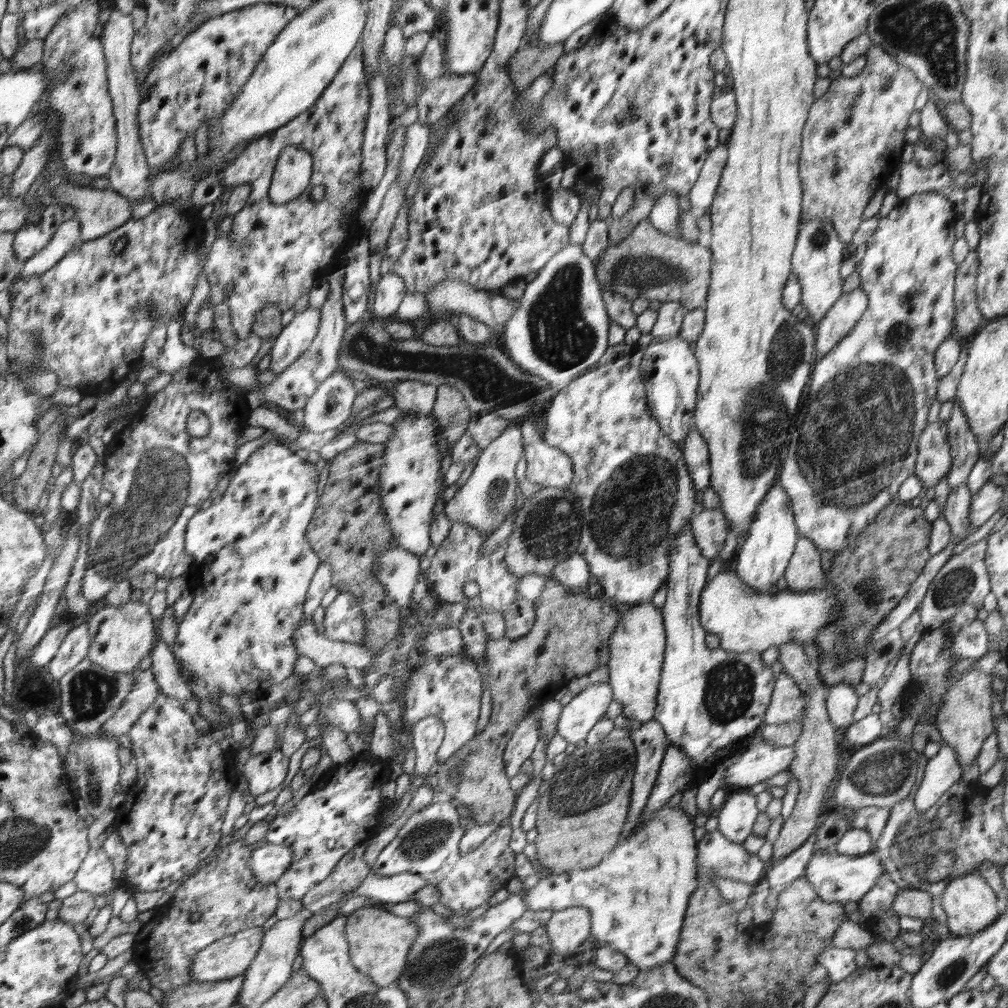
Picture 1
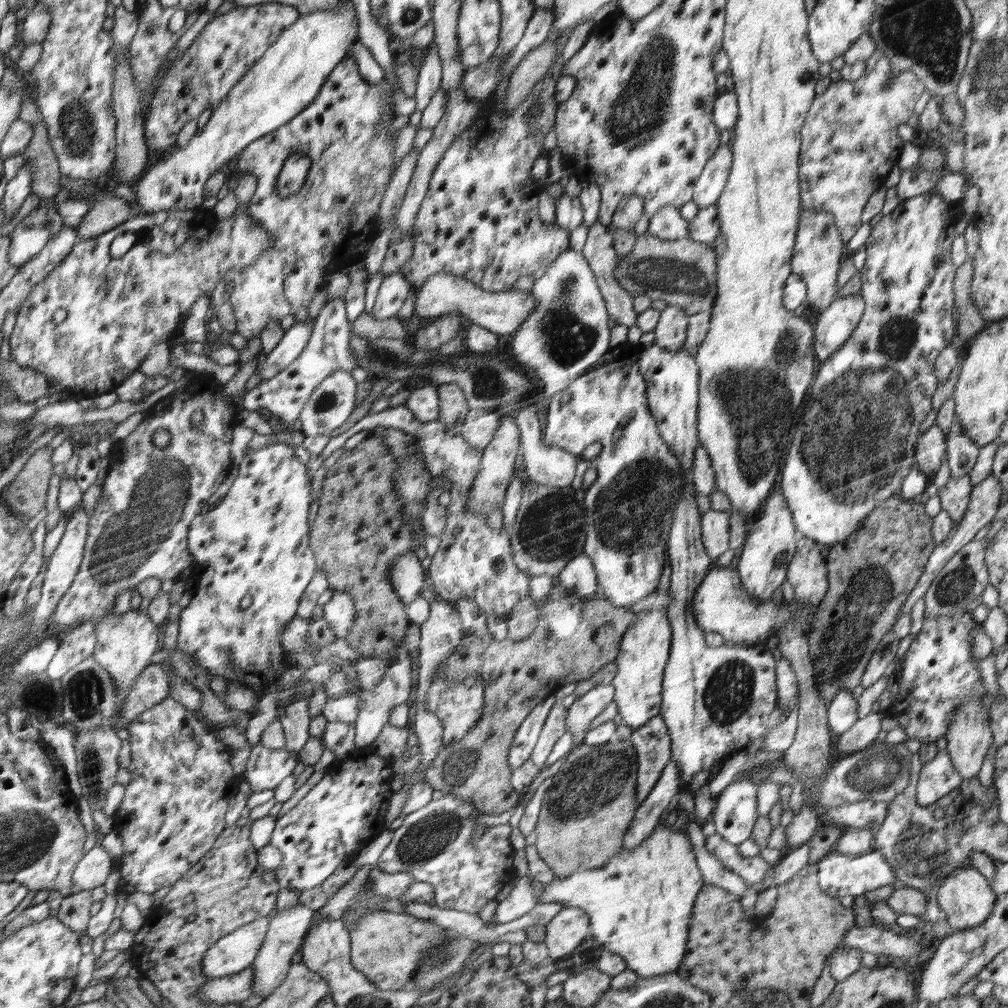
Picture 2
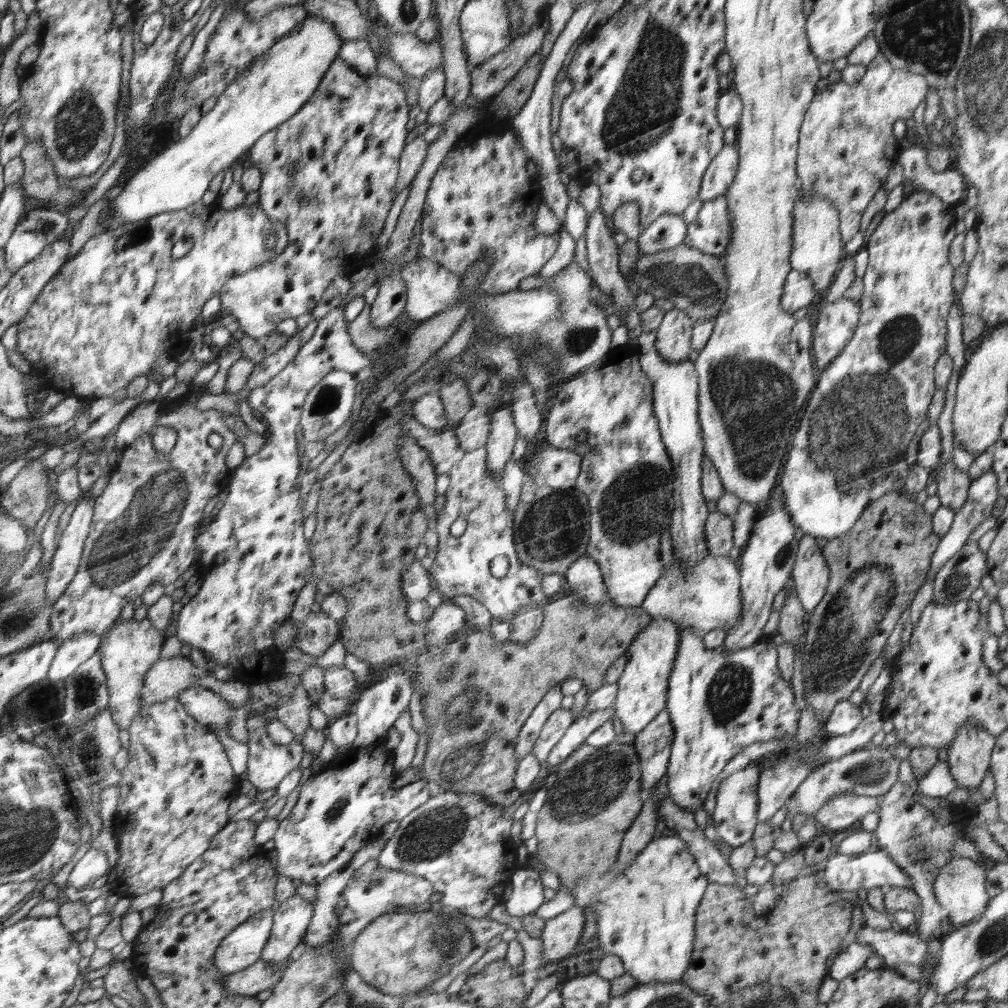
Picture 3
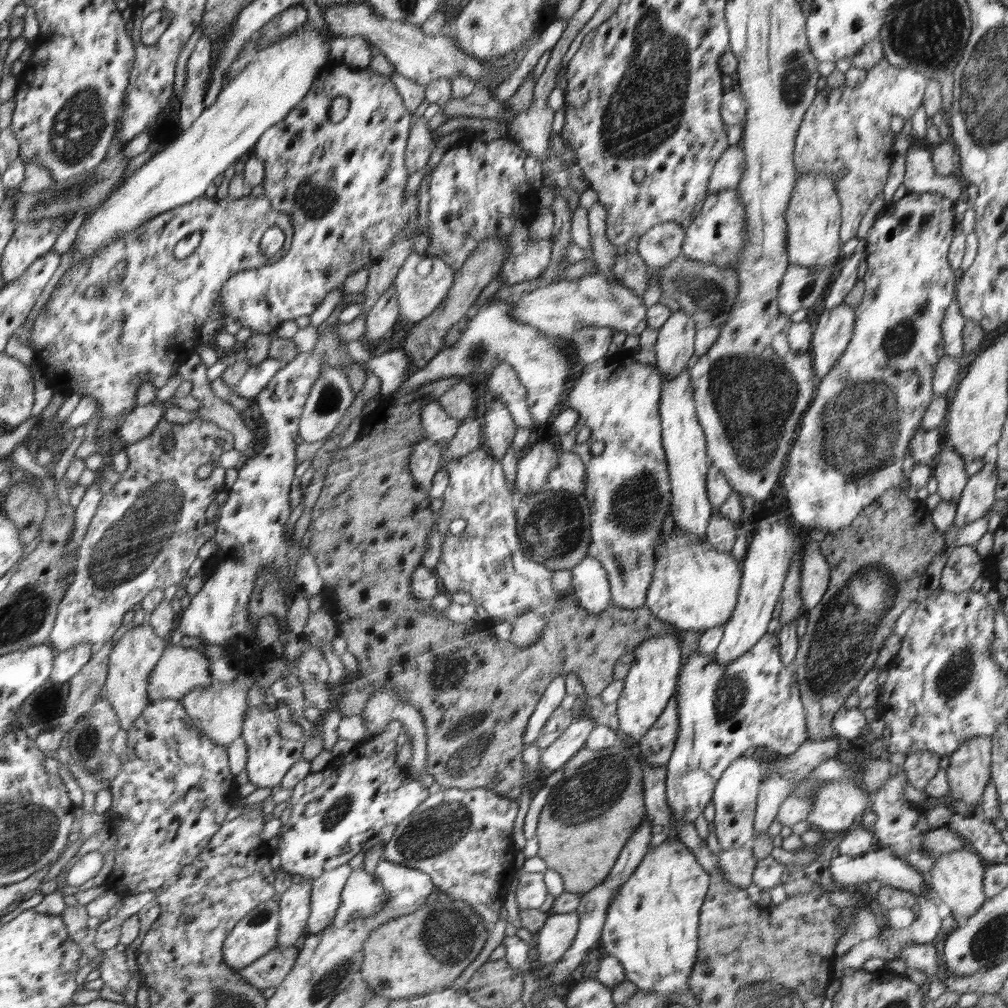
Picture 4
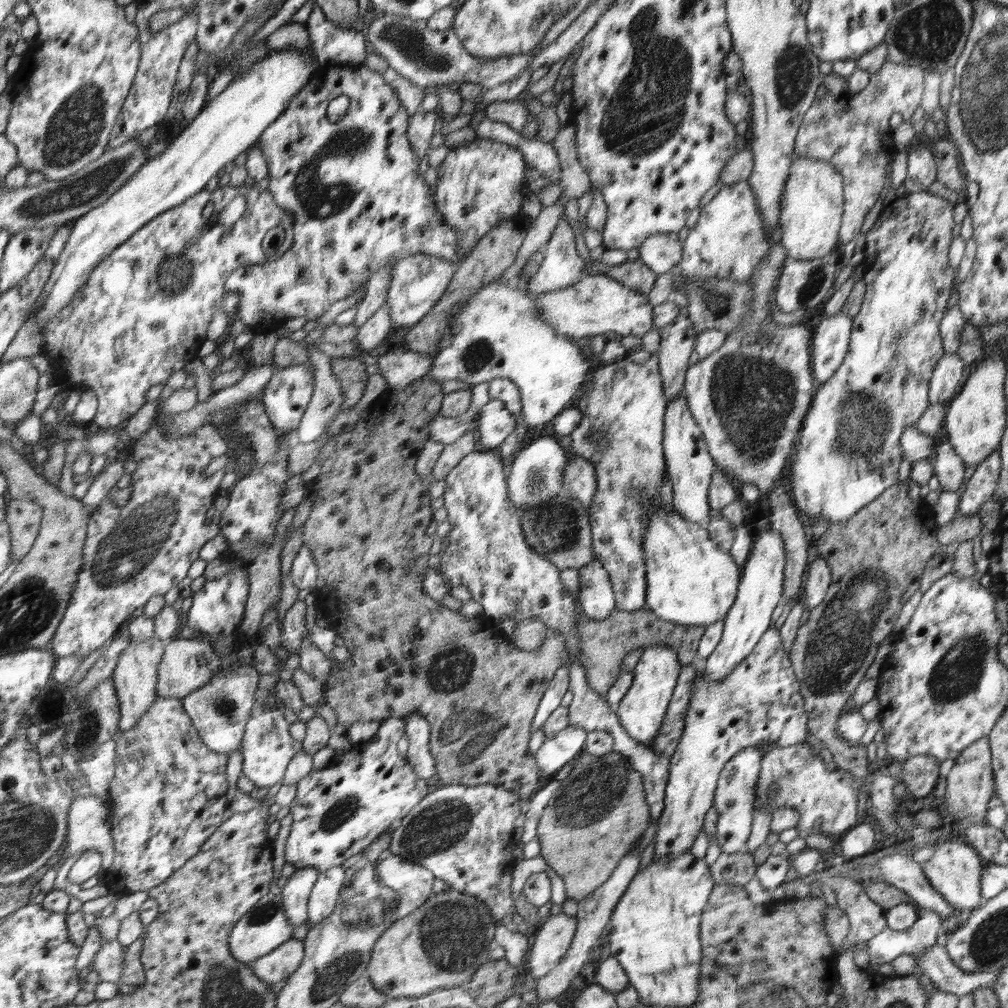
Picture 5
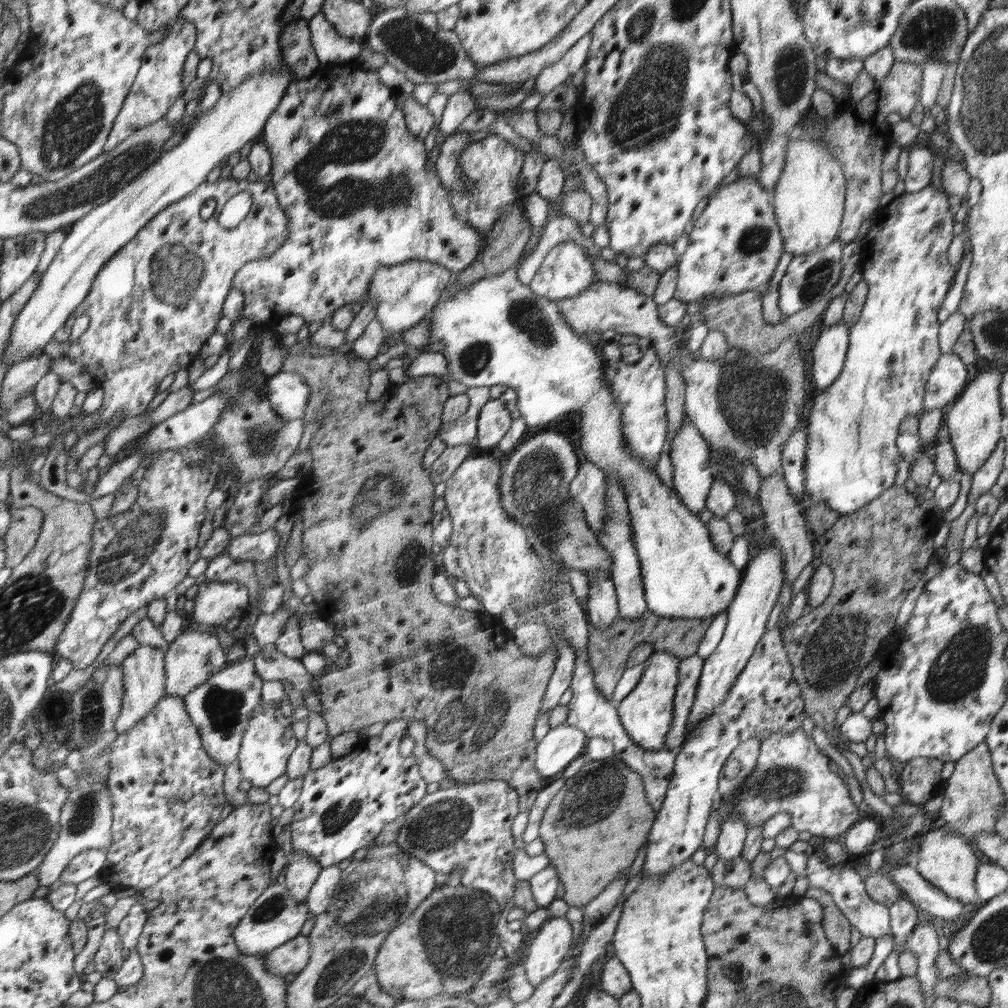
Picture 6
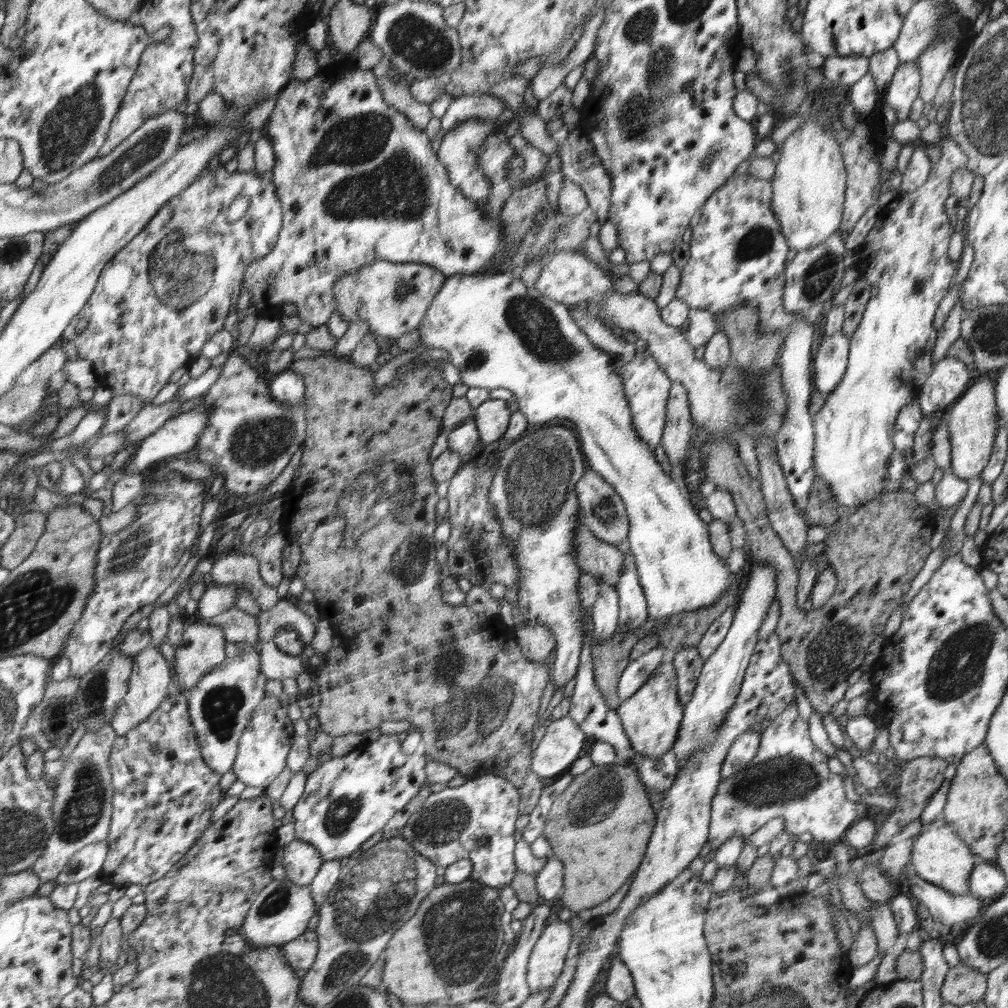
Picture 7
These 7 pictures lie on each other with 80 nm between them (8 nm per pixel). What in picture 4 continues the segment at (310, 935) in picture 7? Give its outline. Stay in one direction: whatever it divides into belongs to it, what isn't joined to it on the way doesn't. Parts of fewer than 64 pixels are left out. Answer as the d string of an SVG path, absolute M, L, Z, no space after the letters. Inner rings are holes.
M294 944L286 949L273 949L250 967L240 969L240 977L262 991L277 987L294 968L299 954Z

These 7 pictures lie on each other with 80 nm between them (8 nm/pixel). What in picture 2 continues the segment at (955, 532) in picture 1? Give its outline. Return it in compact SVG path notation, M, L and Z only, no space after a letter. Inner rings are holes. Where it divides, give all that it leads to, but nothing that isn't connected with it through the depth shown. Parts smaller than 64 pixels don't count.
M968 475L960 478L950 477L944 488L938 490L941 508L950 515L953 524L958 524L965 518L973 491L973 482Z

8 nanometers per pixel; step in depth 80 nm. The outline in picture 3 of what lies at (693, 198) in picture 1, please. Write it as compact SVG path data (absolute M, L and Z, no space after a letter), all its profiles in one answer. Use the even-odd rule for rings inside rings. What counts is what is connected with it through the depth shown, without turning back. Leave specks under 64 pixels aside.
M724 145L703 174L697 198L707 201L723 196L735 179L738 165L736 145Z

